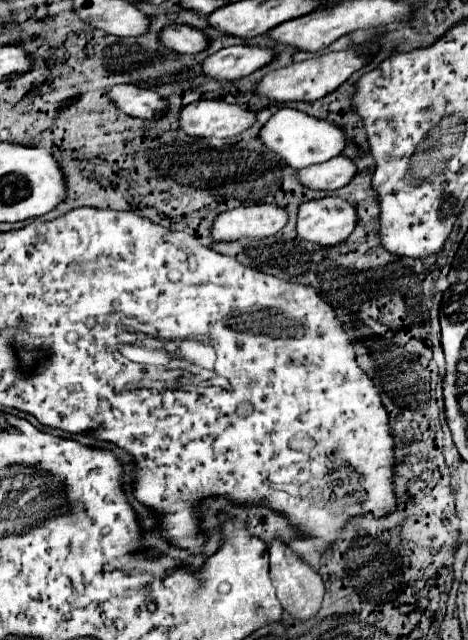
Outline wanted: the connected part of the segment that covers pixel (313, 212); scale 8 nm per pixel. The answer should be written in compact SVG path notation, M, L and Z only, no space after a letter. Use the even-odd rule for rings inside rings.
M341 198L309 200L299 206L297 234L303 240L333 246L343 242L355 228L355 208Z

